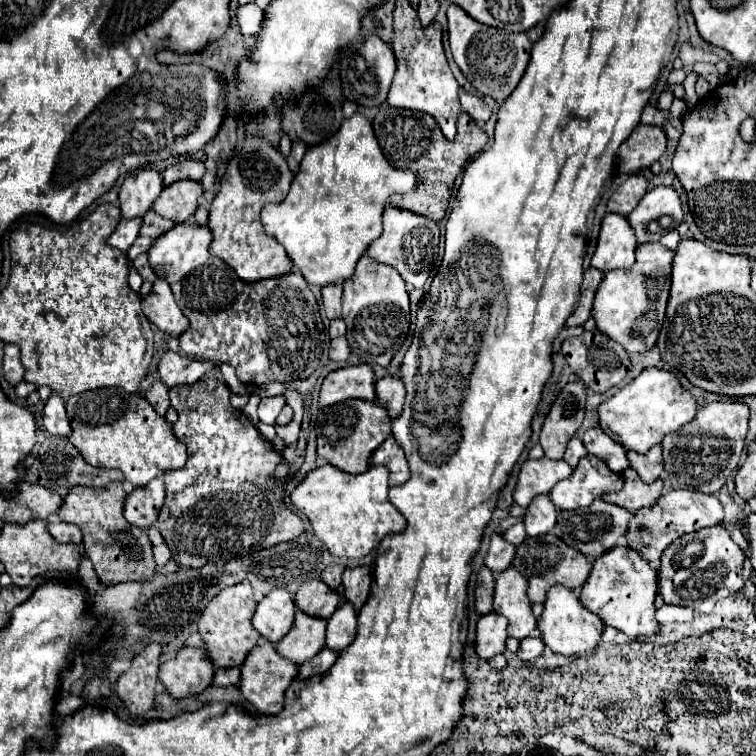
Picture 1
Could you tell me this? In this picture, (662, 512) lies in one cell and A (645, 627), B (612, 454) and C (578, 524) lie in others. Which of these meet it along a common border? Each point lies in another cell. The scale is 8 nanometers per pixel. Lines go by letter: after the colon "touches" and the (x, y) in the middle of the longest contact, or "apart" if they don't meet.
A: touches (639, 553)
B: apart
C: touches (628, 527)

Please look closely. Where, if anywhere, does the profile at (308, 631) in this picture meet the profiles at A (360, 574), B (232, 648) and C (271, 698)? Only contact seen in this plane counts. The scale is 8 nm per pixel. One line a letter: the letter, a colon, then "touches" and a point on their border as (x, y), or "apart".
A: apart
B: apart
C: touches (285, 657)

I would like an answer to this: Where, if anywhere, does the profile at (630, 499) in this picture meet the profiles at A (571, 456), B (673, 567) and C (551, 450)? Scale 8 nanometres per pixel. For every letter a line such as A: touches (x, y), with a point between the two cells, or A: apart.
A: apart
B: apart
C: apart

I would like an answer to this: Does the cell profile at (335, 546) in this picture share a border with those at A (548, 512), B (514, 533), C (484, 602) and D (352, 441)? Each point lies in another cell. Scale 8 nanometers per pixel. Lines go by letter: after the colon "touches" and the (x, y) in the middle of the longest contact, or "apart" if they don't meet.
A: apart
B: apart
C: apart
D: touches (345, 471)

